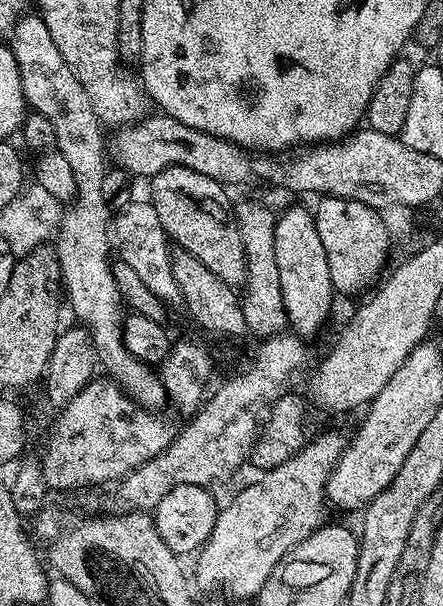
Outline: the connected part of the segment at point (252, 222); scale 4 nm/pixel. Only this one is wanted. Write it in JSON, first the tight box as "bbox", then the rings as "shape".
{"bbox":[232,202,288,340],"shape":[[[242,202],[239,206],[237,203],[232,213],[238,224],[240,244],[244,244],[246,281],[240,294],[244,324],[251,335],[254,333],[258,340],[265,340],[283,333],[288,326],[284,292],[280,292],[280,272],[276,265],[276,214],[262,202]]]}

